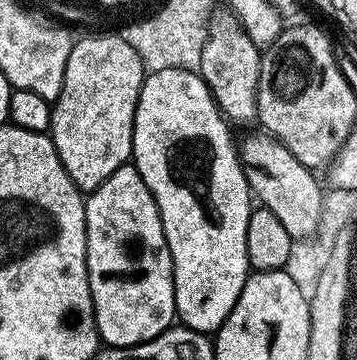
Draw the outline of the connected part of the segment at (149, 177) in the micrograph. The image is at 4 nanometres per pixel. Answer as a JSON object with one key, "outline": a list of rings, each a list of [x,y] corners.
{"outline":[[[176,68],[175,70],[150,72],[146,75],[139,94],[137,109],[135,110],[131,163],[137,169],[137,173],[143,178],[147,190],[151,190],[151,194],[157,203],[163,234],[167,238],[167,246],[173,259],[173,289],[175,290],[175,306],[177,307],[176,319],[184,327],[206,334],[216,333],[222,322],[227,318],[227,314],[231,314],[231,310],[243,290],[245,279],[251,274],[251,265],[247,254],[247,222],[251,211],[251,203],[249,204],[251,193],[249,191],[249,183],[245,177],[246,167],[241,163],[238,145],[235,143],[235,140],[233,144],[233,136],[229,133],[229,128],[231,129],[230,121],[226,120],[211,94],[211,90],[206,86],[205,80],[197,72],[188,72],[182,68]]]}

